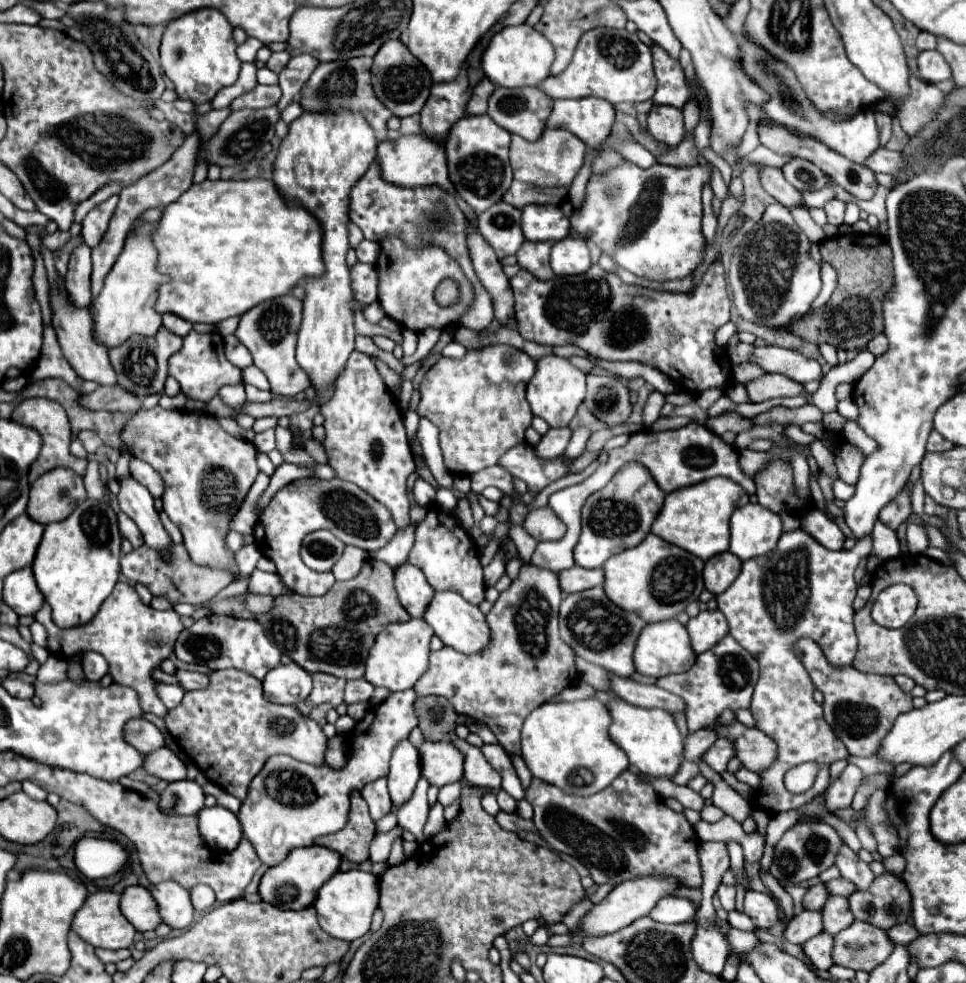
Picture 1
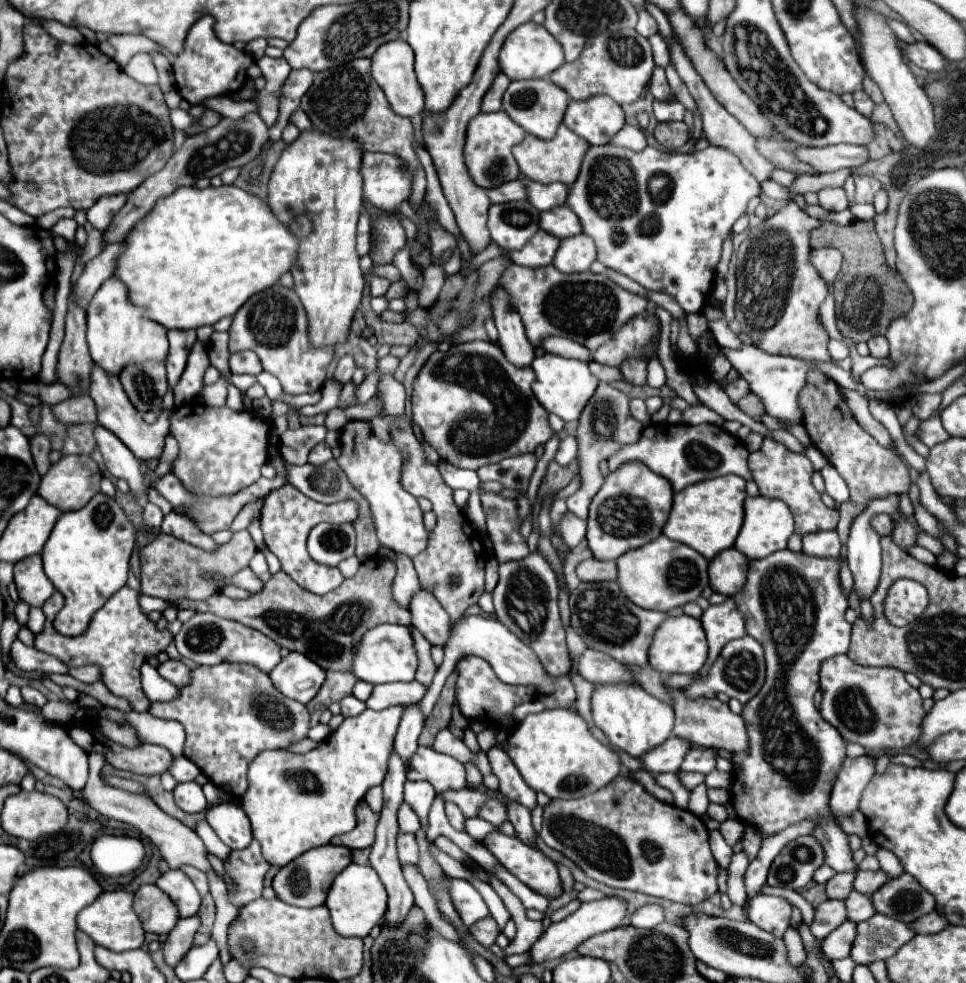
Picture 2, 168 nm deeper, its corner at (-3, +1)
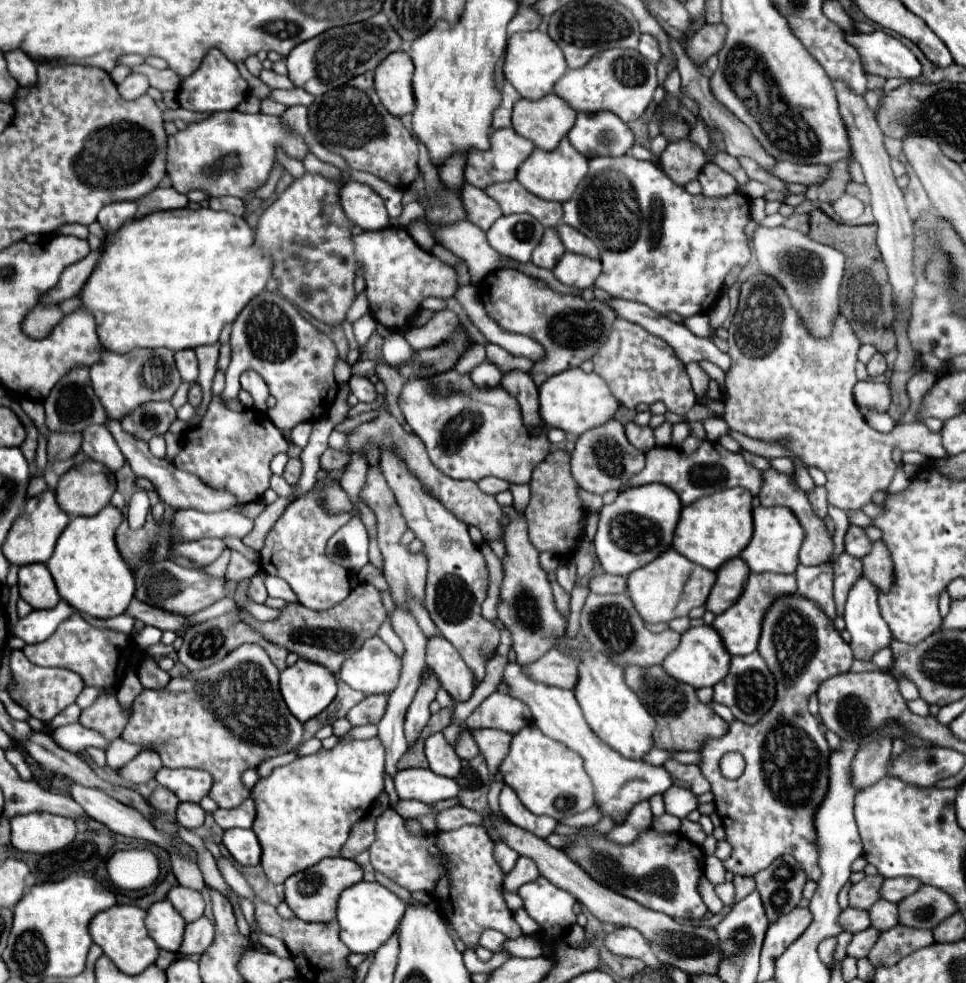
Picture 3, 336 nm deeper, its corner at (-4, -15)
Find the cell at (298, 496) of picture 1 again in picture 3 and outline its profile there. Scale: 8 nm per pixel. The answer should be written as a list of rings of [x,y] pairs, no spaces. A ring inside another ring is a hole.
[[[327,479],[318,480],[307,496],[291,502],[289,508],[285,508],[285,512],[269,530],[261,550],[261,568],[271,576],[283,578],[297,594],[299,604],[309,610],[333,608],[351,592],[349,572],[325,554],[325,542],[331,534],[349,522],[351,514],[329,516],[319,508],[319,494],[326,483]]]

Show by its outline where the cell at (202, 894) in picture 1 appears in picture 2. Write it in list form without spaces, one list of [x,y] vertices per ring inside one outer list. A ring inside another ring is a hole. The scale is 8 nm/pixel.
[[[180,866],[192,880],[194,880],[194,884],[196,884],[196,888],[198,888],[198,892],[204,896],[204,894],[208,894],[208,878],[204,876],[204,872],[200,872],[200,870],[196,870],[196,868],[192,868],[192,866]]]

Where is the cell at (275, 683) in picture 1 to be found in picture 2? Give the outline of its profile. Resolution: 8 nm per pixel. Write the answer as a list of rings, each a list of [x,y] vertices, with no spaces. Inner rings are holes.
[[[290,652],[270,672],[270,678],[272,682],[276,682],[276,688],[286,698],[308,704],[324,684],[326,670],[320,668],[316,662],[308,660],[304,654]]]

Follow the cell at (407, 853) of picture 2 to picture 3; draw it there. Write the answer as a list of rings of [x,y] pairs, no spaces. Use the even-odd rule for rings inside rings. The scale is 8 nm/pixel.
[[[387,808],[377,818],[375,834],[377,840],[369,848],[373,868],[409,892],[423,890],[435,898],[441,914],[453,924],[465,946],[477,948],[477,938],[485,928],[495,928],[511,940],[521,936],[521,928],[499,892],[503,872],[493,860],[493,842],[483,826],[467,824],[451,832],[417,838],[405,830],[405,820]]]

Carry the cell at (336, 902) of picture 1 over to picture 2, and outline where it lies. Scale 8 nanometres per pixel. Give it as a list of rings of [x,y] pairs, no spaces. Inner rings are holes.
[[[350,864],[348,868],[344,868],[336,876],[336,880],[334,880],[334,884],[332,884],[330,892],[328,892],[326,906],[330,910],[332,924],[334,924],[334,928],[336,928],[336,932],[340,936],[358,936],[358,938],[364,938],[384,918],[384,914],[386,914],[386,902],[388,902],[386,888],[380,882],[376,870],[370,868],[370,866]]]

